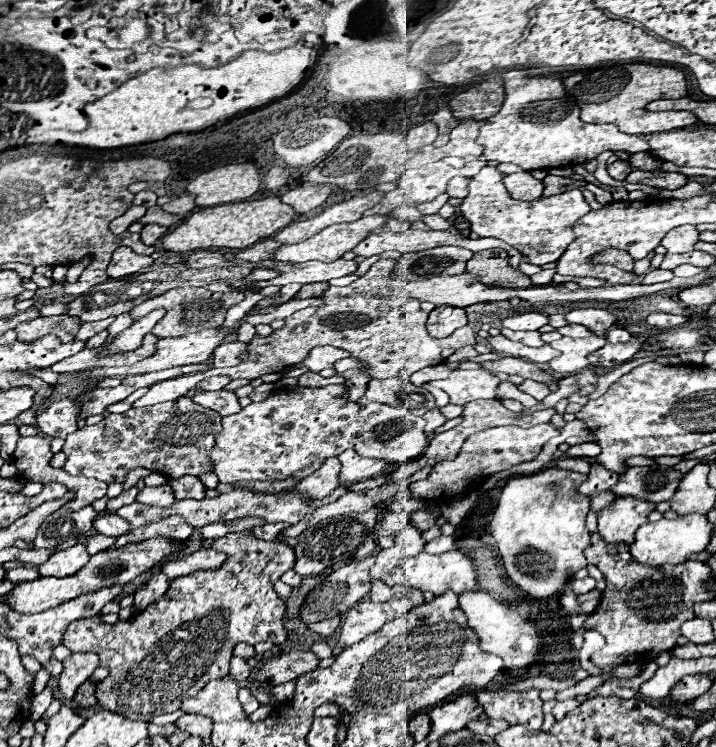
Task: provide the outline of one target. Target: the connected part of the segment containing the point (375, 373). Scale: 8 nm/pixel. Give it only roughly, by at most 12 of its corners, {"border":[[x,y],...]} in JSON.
{"border":[[380,259],[324,305],[254,337],[232,379],[284,371],[318,345],[346,349],[376,379],[442,363],[476,345],[446,339]]}

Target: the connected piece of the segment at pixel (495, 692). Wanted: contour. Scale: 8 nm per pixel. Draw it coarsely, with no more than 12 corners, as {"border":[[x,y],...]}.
{"border":[[482,689],[492,719],[536,731],[544,723],[536,689]]}

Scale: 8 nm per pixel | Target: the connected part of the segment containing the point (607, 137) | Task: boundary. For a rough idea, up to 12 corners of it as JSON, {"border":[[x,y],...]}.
{"border":[[504,73],[502,109],[480,127],[486,161],[574,167],[648,151],[580,119],[560,77]]}

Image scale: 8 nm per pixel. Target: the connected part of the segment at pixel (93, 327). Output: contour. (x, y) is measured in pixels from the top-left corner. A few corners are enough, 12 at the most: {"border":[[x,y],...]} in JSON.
{"border":[[114,317],[96,321],[82,323],[76,339],[88,341],[96,333],[108,329]]}

